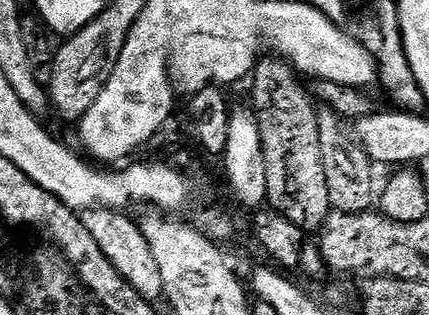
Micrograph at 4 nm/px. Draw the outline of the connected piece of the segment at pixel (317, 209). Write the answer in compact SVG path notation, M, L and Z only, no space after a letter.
M264 55L251 70L251 108L255 110L265 157L266 201L279 216L305 231L319 230L332 209L327 191L322 147L319 146L318 105L298 73L279 55Z

